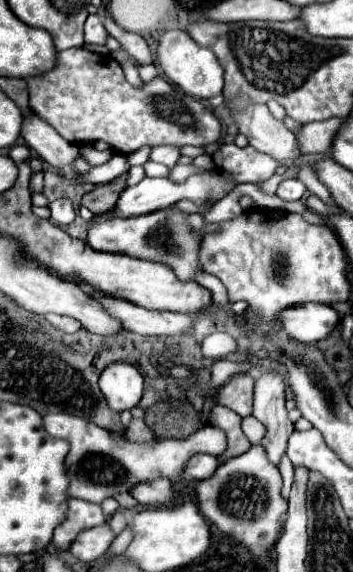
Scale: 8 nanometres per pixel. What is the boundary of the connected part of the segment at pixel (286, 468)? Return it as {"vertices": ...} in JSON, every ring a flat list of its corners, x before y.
{"vertices":[[286,455,282,457,282,463,278,465,280,467,280,475,282,475,282,479,284,479,284,487,282,487,282,495,284,497,288,497,288,493,290,493,290,485,292,485,292,463,290,463,290,459,286,459]]}

